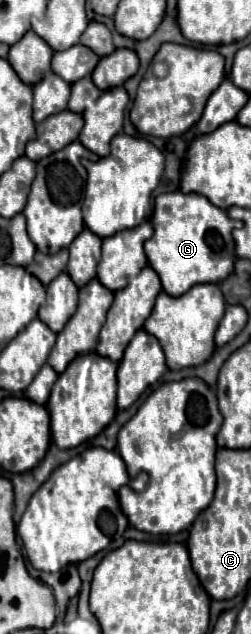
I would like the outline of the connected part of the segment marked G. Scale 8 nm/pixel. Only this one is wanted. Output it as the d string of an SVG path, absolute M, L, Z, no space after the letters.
M163 193L155 197L155 211L151 217L155 229L153 237L145 241L145 255L149 265L157 269L163 291L177 297L189 291L193 285L213 281L219 283L231 275L235 263L233 245L233 221L227 213L215 207L207 197L199 193Z

